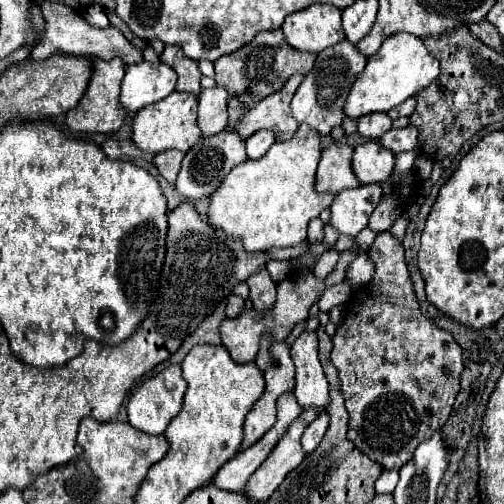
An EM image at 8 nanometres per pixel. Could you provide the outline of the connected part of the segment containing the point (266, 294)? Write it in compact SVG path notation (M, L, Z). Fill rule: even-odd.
M261 267L255 275L247 279L247 285L251 289L251 301L255 311L269 311L275 303L275 283L265 267Z

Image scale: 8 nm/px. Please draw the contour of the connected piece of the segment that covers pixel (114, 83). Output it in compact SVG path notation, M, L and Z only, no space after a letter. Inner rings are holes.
M93 59L93 75L87 87L85 97L79 101L79 105L75 109L71 109L67 113L67 127L73 133L115 133L119 131L125 121L129 119L127 111L121 107L119 101L119 91L121 91L121 79L125 75L125 63L121 59L111 59L111 61L101 61L101 59Z

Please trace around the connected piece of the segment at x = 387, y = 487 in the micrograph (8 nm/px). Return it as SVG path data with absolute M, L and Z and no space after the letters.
M385 469L383 475L375 483L375 491L377 493L393 493L397 487L397 479L399 479L399 473L395 469L391 469L391 471Z

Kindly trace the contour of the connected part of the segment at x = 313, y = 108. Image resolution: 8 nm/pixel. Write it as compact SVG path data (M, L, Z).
M347 39L321 51L317 55L317 61L315 61L311 73L303 79L297 93L293 95L293 101L291 101L293 117L299 123L307 123L309 127L317 129L321 135L329 135L329 131L333 127L341 125L341 121L345 117L341 107L349 95L349 89L355 81L355 75L365 67L365 63L367 63L367 57Z

